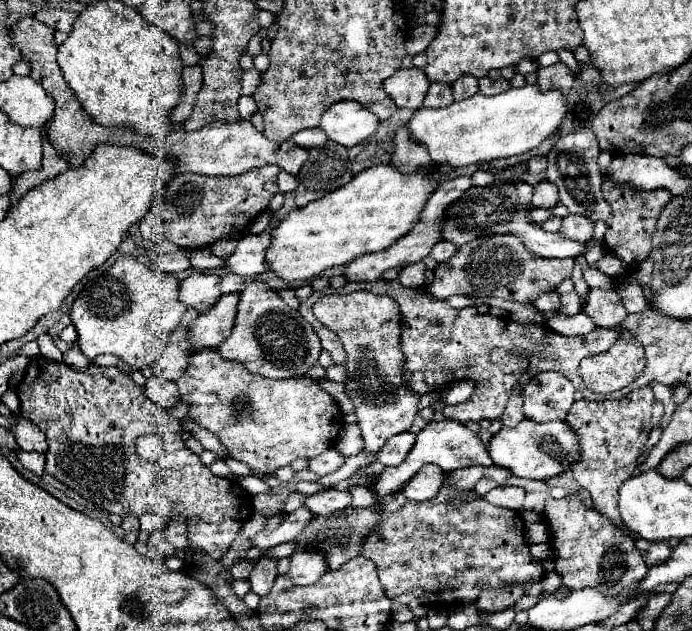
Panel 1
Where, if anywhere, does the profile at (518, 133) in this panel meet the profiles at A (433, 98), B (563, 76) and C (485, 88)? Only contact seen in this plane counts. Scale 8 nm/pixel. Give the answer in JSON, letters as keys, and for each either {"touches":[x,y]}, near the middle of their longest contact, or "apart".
{"A":{"touches":[438,107]},"B":{"touches":[550,89]},"C":{"touches":[496,94]}}

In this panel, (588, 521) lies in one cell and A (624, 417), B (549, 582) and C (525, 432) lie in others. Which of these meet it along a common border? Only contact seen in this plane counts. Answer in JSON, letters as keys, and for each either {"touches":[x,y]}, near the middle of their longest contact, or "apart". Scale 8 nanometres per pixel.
{"A":{"touches":[608,519]},"B":{"touches":[558,575]},"C":"apart"}

